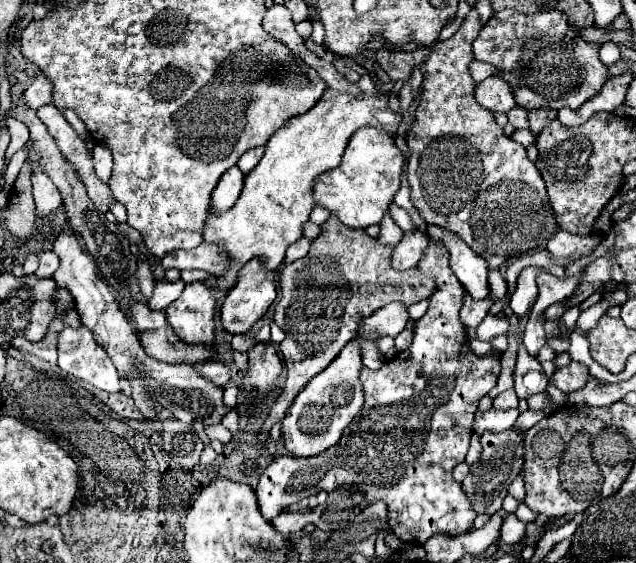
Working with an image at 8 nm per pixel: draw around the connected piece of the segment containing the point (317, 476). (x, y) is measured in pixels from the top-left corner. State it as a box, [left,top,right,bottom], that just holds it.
[257,224,525,544]

